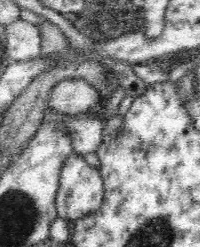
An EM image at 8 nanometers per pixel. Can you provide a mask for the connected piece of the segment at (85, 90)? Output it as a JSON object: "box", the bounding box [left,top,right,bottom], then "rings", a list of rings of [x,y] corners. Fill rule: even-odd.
{"box":[49,78,101,116],"rings":[[[64,78],[49,91],[49,109],[59,115],[79,116],[101,103],[98,90],[84,78]]]}

